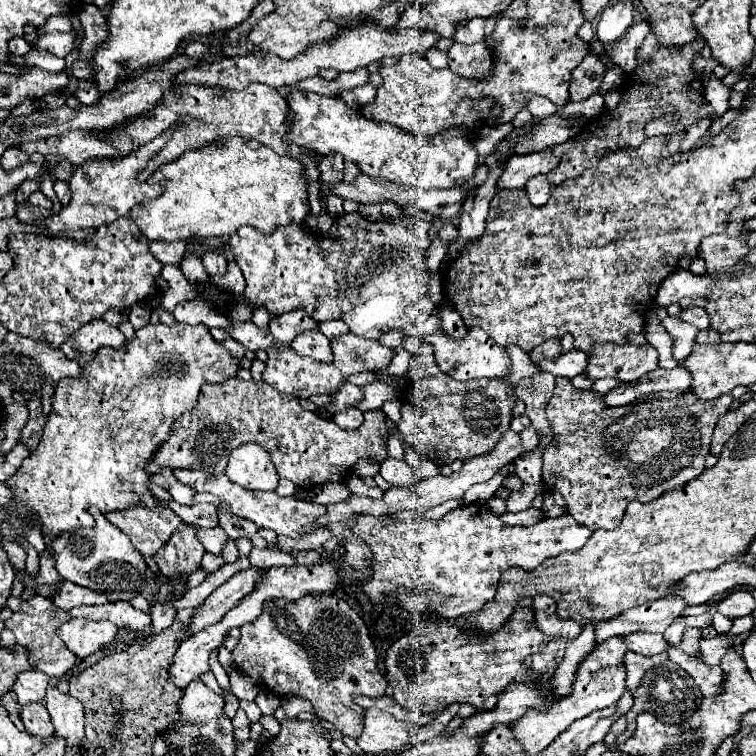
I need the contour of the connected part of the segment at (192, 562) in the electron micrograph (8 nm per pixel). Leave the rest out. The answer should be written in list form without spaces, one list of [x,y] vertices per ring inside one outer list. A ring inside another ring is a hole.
[[[185,524],[177,532],[173,532],[169,544],[165,544],[157,552],[155,562],[159,566],[159,572],[171,578],[177,574],[195,572],[201,566],[203,554],[205,554],[205,548],[197,538],[197,526]]]

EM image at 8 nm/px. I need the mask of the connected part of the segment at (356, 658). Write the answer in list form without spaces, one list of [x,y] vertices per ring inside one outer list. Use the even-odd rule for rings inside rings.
[[[309,594],[301,600],[269,600],[265,604],[263,614],[241,628],[239,644],[233,650],[235,666],[263,684],[277,696],[299,696],[307,698],[313,704],[313,714],[321,720],[329,722],[335,730],[343,736],[357,738],[361,734],[361,718],[363,710],[353,702],[353,696],[383,696],[385,694],[385,678],[377,670],[377,652],[369,638],[367,626],[359,622],[357,612],[353,612],[343,600],[335,598],[333,594]]]

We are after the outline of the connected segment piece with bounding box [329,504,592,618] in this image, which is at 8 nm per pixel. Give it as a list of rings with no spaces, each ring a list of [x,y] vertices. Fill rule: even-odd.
[[[463,504],[447,512],[441,520],[387,522],[385,516],[353,516],[349,522],[329,526],[333,536],[341,542],[355,534],[371,546],[375,554],[373,578],[361,584],[369,600],[395,604],[389,594],[395,590],[397,580],[401,580],[401,584],[411,584],[413,568],[413,582],[417,586],[431,584],[435,588],[423,590],[421,594],[431,598],[435,612],[441,618],[457,618],[481,610],[493,600],[503,570],[517,566],[531,572],[547,558],[561,552],[575,552],[592,534],[587,527],[578,525],[573,516],[546,517],[533,526],[501,526],[501,518],[491,514],[487,504]],[[441,594],[451,598],[441,598]]]

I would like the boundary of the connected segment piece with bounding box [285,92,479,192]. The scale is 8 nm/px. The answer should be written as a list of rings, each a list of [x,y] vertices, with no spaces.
[[[295,92],[288,96],[288,104],[295,110],[293,120],[293,132],[285,136],[285,140],[293,140],[297,146],[315,150],[321,156],[327,154],[341,154],[343,160],[349,160],[357,164],[357,168],[367,176],[377,176],[383,180],[389,180],[393,184],[399,184],[401,188],[413,188],[413,190],[449,190],[449,188],[462,188],[462,185],[473,178],[477,168],[477,150],[473,148],[473,142],[461,134],[459,128],[449,128],[433,138],[419,138],[407,134],[405,130],[392,126],[385,122],[373,122],[361,116],[359,110],[349,108],[339,98],[331,96],[319,96],[313,92]]]

